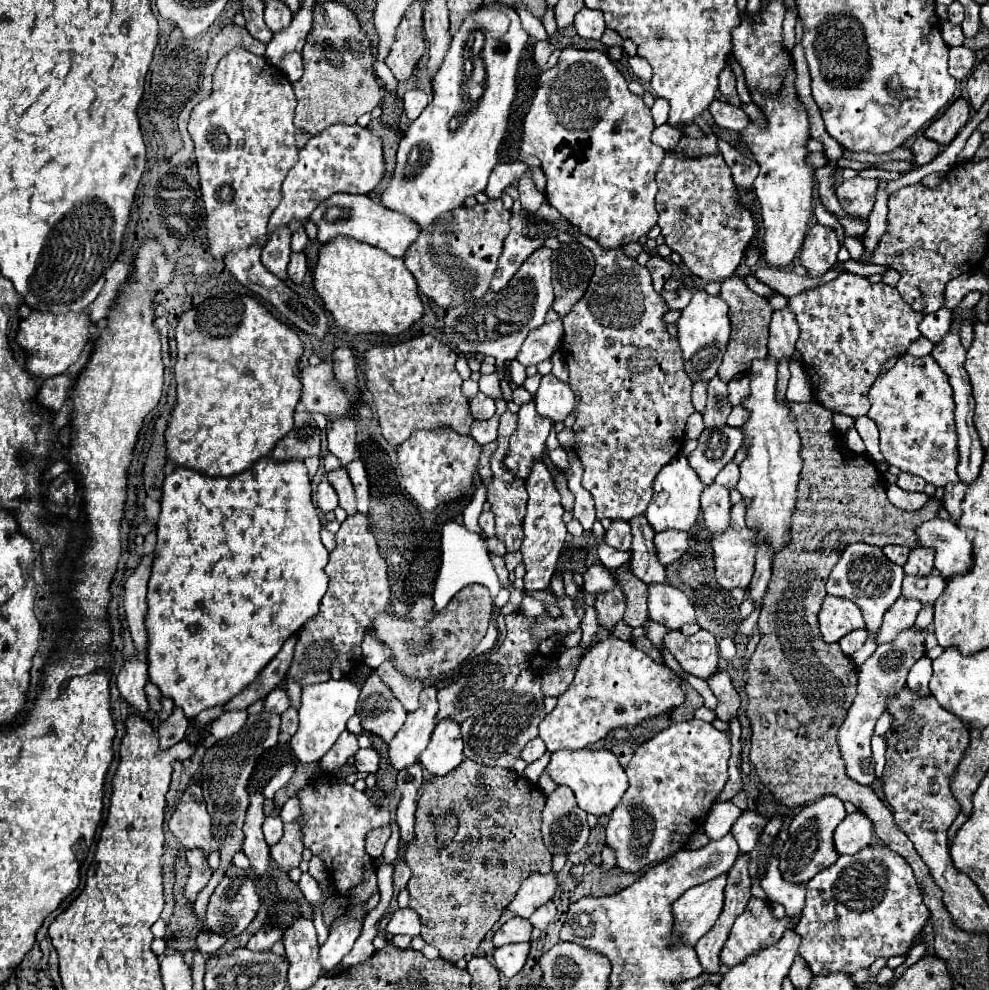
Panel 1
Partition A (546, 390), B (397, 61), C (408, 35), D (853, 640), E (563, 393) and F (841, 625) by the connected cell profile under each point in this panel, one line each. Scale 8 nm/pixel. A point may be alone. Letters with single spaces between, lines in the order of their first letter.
A E
B C
D
F

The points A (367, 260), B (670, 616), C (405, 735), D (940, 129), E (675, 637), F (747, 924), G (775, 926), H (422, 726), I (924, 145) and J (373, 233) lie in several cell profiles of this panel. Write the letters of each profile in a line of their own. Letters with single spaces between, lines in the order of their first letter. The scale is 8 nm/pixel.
A
B
C H
D
E
F G
I
J

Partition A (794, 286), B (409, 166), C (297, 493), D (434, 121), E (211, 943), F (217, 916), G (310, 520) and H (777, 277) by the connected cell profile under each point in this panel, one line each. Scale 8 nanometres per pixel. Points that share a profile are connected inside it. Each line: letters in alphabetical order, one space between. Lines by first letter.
A H
B D
C G
E
F

